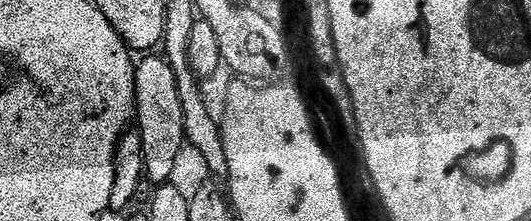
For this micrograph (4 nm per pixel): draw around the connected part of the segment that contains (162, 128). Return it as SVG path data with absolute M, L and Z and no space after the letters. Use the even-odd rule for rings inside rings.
M143 56L134 73L136 129L141 133L144 148L145 176L150 183L161 186L169 182L181 151L186 147L184 113L172 67L163 56Z

